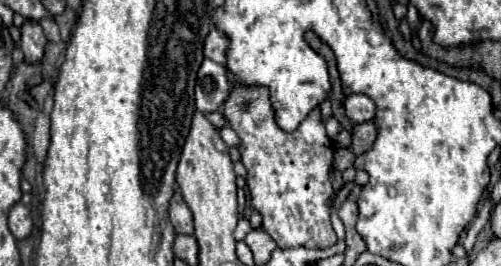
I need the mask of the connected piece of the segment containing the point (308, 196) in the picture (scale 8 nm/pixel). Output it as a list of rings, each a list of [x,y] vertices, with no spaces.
[[[236,82],[222,114],[242,140],[238,150],[248,170],[250,200],[254,210],[262,214],[262,228],[272,240],[280,248],[330,248],[336,244],[328,206],[334,194],[330,186],[334,144],[320,122],[320,110],[312,110],[294,132],[284,132],[274,122],[268,92],[264,88],[244,88]]]

